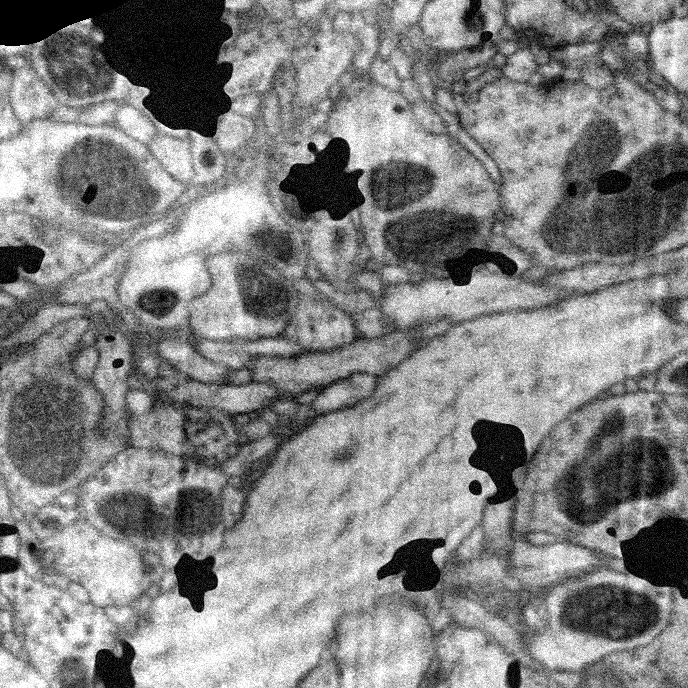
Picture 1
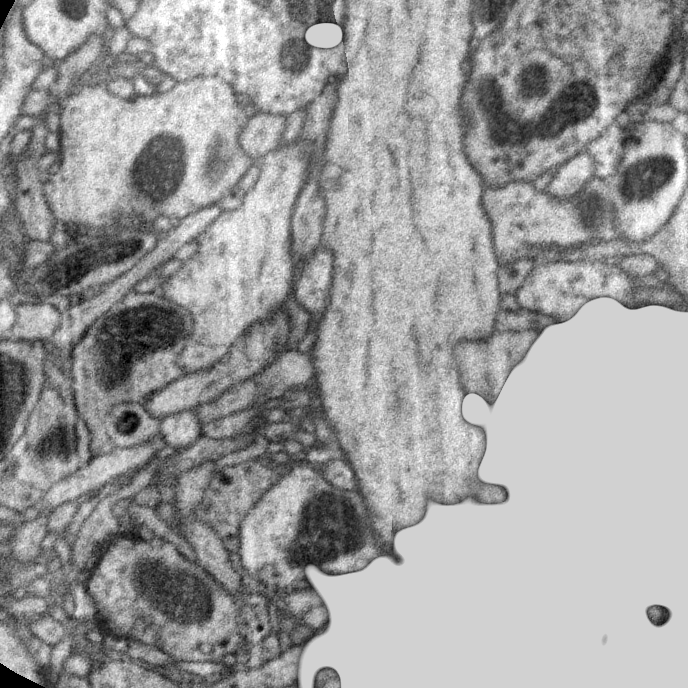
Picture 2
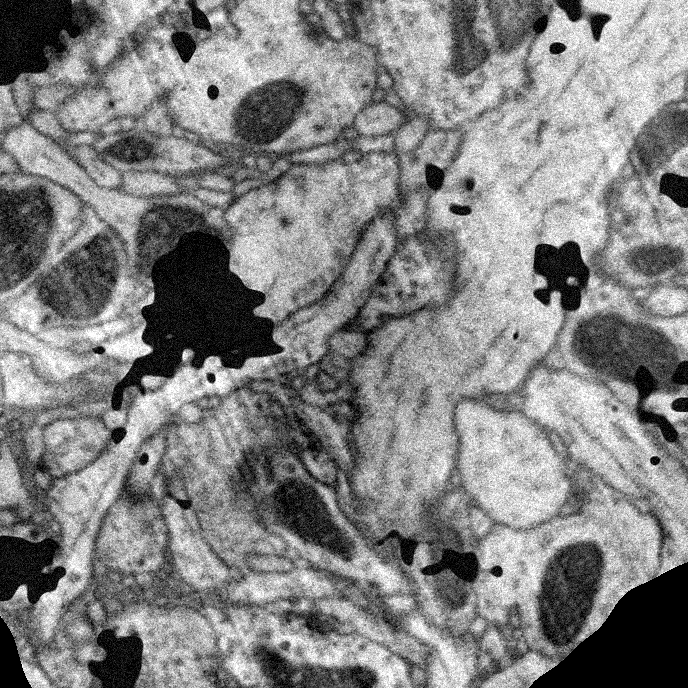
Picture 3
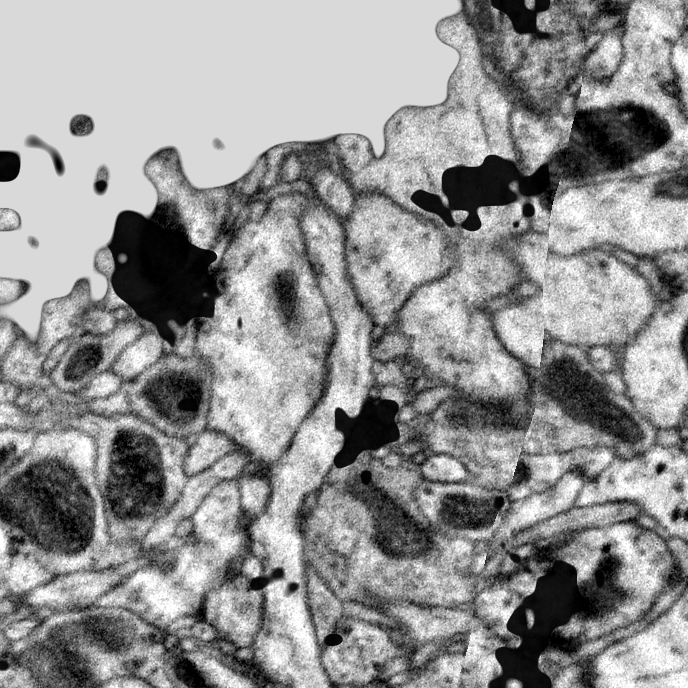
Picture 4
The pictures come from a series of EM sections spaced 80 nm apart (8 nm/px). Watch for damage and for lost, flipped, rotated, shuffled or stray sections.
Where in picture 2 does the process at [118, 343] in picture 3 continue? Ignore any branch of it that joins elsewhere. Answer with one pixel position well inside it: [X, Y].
[130, 423]

